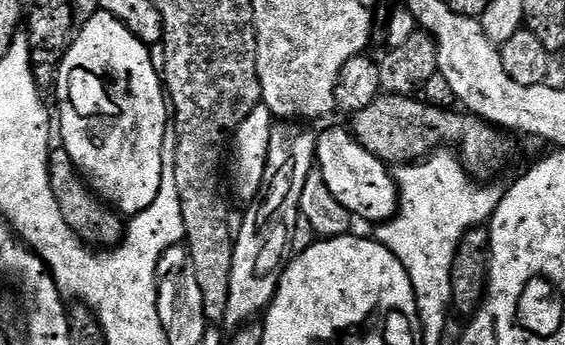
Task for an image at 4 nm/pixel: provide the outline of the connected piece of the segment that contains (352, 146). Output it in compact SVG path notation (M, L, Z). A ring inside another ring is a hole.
M347 128L328 129L317 136L316 165L334 199L353 218L379 223L390 220L400 208L400 190L396 188L393 170L366 151L366 147L362 147Z

